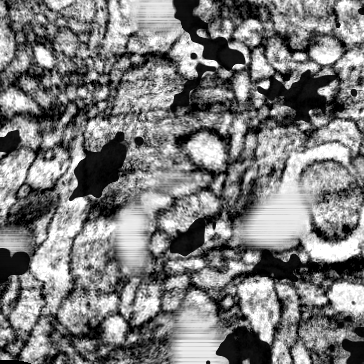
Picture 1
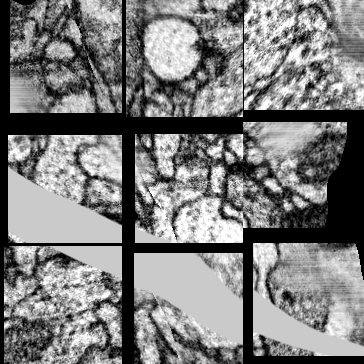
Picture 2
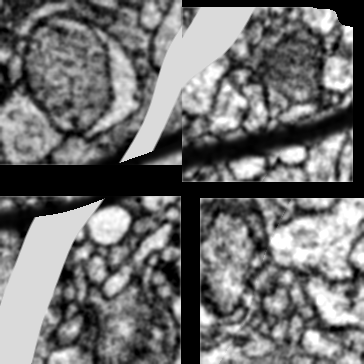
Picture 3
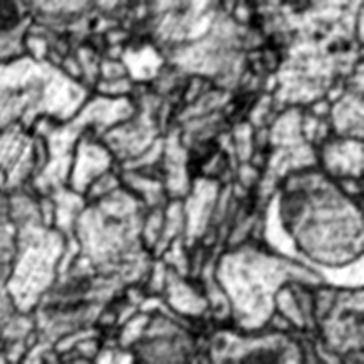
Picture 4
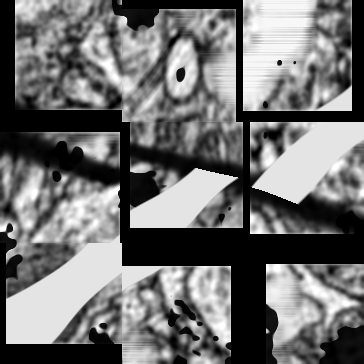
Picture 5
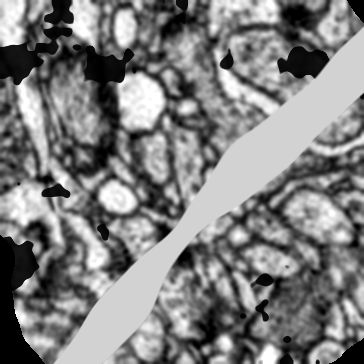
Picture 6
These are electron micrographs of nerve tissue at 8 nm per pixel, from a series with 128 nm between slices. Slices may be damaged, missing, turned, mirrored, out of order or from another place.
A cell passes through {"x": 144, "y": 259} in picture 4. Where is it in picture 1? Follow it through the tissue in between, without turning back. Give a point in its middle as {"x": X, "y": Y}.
{"x": 95, "y": 260}

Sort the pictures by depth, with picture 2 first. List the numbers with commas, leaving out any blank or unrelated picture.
2, 5, 4, 3, 6, 1

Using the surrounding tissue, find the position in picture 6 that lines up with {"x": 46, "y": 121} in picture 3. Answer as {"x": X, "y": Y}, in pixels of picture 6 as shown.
{"x": 232, "y": 33}

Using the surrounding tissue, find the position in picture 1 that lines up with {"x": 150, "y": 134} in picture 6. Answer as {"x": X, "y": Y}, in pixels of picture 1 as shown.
{"x": 190, "y": 183}

